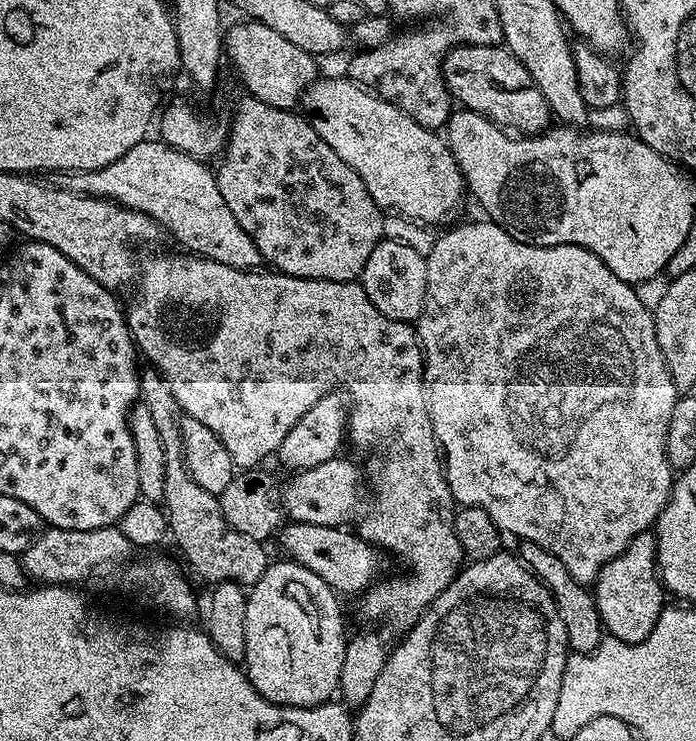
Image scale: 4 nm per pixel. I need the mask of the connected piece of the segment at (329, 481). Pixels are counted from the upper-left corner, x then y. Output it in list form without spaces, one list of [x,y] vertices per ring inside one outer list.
[[[337,458],[330,462],[322,462],[322,466],[314,466],[307,470],[295,473],[293,480],[282,484],[282,495],[279,497],[280,507],[289,521],[298,524],[313,524],[314,526],[330,526],[338,528],[347,525],[352,515],[357,515],[356,507],[360,504],[360,476],[362,480],[362,468],[352,460]]]

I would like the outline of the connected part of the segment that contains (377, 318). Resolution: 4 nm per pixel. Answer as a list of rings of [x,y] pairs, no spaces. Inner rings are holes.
[[[180,254],[184,256],[152,256],[144,264],[144,269],[139,269],[140,285],[136,288],[136,297],[132,305],[127,305],[126,319],[128,329],[132,331],[132,338],[136,342],[139,355],[149,360],[151,367],[160,373],[166,382],[170,382],[170,390],[174,390],[174,398],[178,402],[181,413],[184,416],[194,418],[202,422],[202,426],[212,430],[230,450],[230,458],[233,465],[240,470],[252,470],[263,462],[267,456],[271,457],[282,446],[282,438],[290,434],[290,430],[328,392],[343,386],[350,397],[348,410],[348,434],[347,439],[356,448],[369,448],[372,457],[366,464],[366,476],[372,479],[372,505],[364,517],[361,515],[358,534],[363,540],[376,545],[377,549],[385,553],[397,552],[402,563],[408,567],[405,576],[396,576],[393,580],[381,579],[372,585],[367,592],[359,597],[360,612],[368,620],[385,620],[396,628],[407,630],[416,625],[417,620],[423,616],[424,611],[432,605],[450,586],[452,579],[459,574],[466,557],[456,533],[456,514],[458,505],[452,498],[452,491],[448,485],[448,476],[444,472],[444,461],[440,451],[440,445],[436,442],[434,426],[428,409],[428,399],[424,389],[424,353],[420,351],[420,338],[417,329],[406,321],[396,321],[380,313],[374,303],[367,297],[366,290],[360,282],[347,280],[346,282],[334,282],[333,280],[307,280],[297,276],[287,276],[284,272],[275,270],[253,270],[250,268],[235,268],[226,266],[222,262],[214,262],[205,256],[195,254]]]

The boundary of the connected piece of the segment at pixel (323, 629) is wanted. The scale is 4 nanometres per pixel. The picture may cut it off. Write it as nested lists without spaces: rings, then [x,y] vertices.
[[[281,559],[281,564],[276,562],[269,563],[266,574],[256,584],[251,585],[248,592],[248,601],[246,602],[246,650],[242,661],[243,667],[248,673],[248,680],[266,698],[275,704],[290,706],[291,708],[317,708],[319,704],[327,704],[337,695],[340,686],[340,675],[342,674],[342,658],[344,657],[344,645],[346,635],[344,636],[344,616],[340,613],[341,597],[314,570],[306,570],[302,565],[293,562],[291,559]]]

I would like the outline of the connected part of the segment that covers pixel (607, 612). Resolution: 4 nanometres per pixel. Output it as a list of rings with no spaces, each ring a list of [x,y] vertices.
[[[649,530],[638,534],[600,572],[594,585],[596,609],[605,633],[627,644],[642,642],[654,630],[660,611],[666,606],[666,593],[658,579],[656,534]]]

